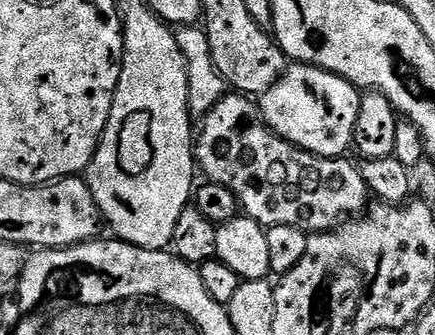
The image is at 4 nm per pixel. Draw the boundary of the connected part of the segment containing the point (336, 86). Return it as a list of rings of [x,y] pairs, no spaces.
[[[302,64],[288,65],[283,75],[258,99],[257,105],[264,124],[274,134],[300,146],[316,158],[342,158],[352,149],[355,140],[355,125],[359,111],[360,91],[351,82],[346,82],[341,76],[330,74],[319,66],[305,66]]]

